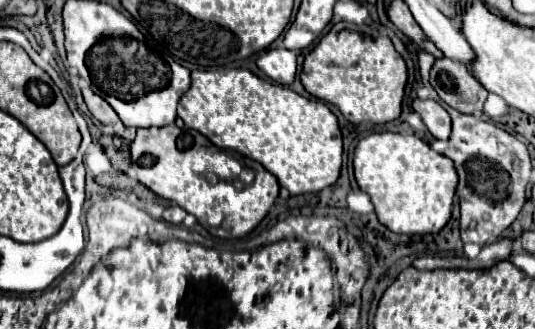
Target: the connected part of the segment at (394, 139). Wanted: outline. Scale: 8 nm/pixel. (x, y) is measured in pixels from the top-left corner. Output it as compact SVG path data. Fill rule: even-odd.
M386 131L372 137L372 141L358 143L354 151L354 175L358 187L364 193L370 193L378 219L394 233L438 233L450 219L458 187L454 161L436 153L416 135Z

